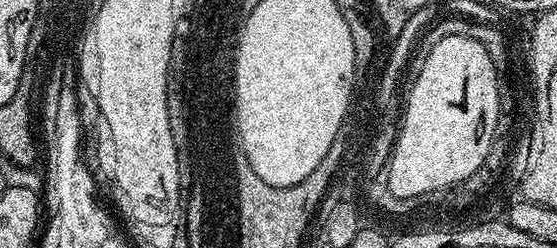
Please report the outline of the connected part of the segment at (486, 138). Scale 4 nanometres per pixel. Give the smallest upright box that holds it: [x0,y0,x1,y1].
[388,35,498,198]

